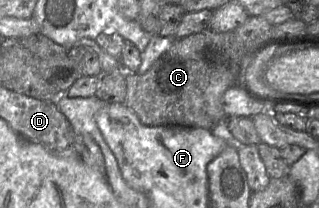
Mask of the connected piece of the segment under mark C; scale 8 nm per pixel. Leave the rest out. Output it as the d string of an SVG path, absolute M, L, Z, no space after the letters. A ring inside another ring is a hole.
M254 16L229 32L214 32L208 28L197 34L174 39L170 48L146 73L126 73L125 106L146 126L182 126L212 130L220 121L227 118L224 111L224 94L238 83L242 60L250 55L250 62L258 54L271 37L272 27L262 16Z

